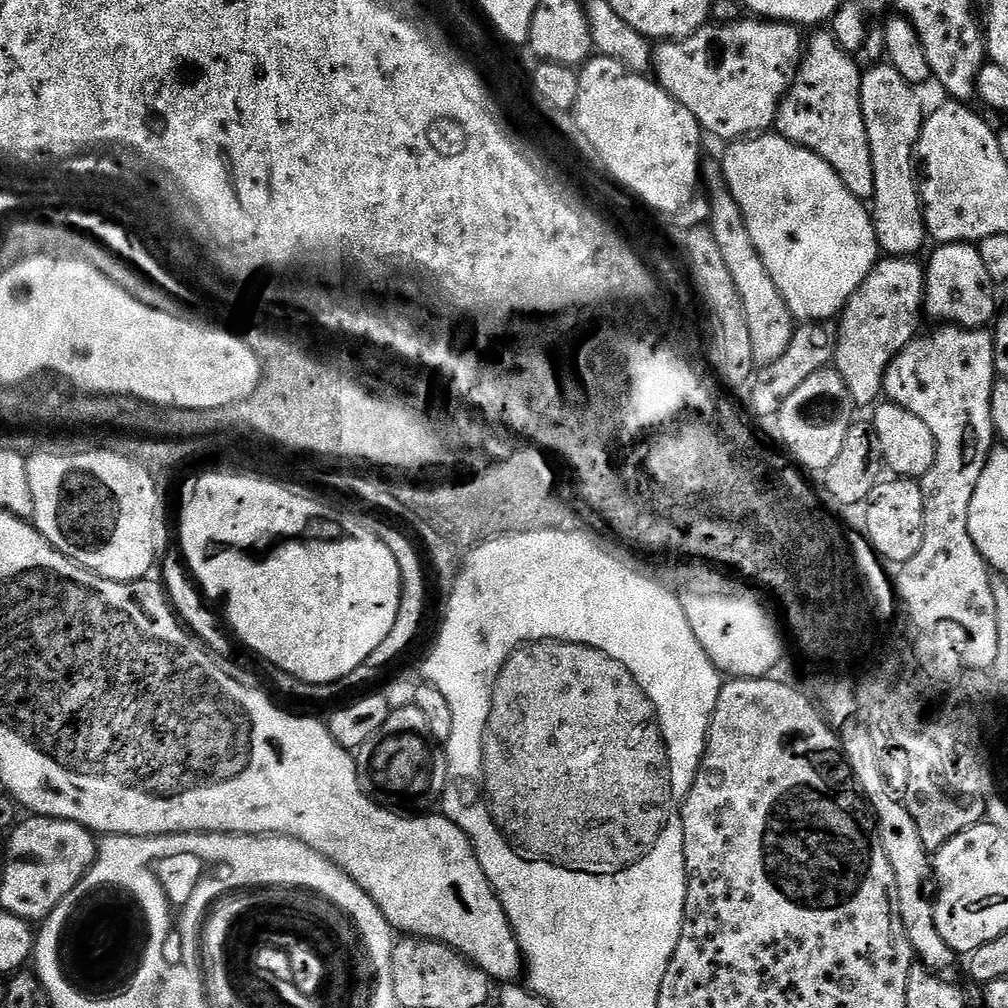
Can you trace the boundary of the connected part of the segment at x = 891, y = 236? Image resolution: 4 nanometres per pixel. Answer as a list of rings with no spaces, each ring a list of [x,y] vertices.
[[[876,62],[871,65],[872,69],[865,71],[861,75],[862,82],[862,118],[866,122],[866,138],[870,142],[870,154],[874,162],[874,194],[870,201],[870,211],[872,213],[872,225],[876,231],[876,243],[880,246],[881,253],[889,256],[907,256],[909,258],[915,257],[916,252],[920,252],[924,248],[924,243],[929,243],[930,237],[926,226],[924,225],[924,207],[920,201],[920,186],[918,183],[918,164],[914,159],[914,149],[920,140],[920,131],[926,119],[926,108],[920,105],[920,100],[916,97],[917,89],[913,85],[906,82],[906,78],[902,78],[902,74],[898,74],[898,70],[894,70],[892,65],[887,62]]]

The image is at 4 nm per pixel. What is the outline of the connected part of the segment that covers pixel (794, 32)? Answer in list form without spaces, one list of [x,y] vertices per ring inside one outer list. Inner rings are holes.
[[[747,18],[748,20],[733,19],[731,22],[716,22],[711,26],[700,28],[694,34],[690,34],[685,40],[666,40],[655,45],[652,54],[652,67],[654,71],[654,79],[660,87],[665,88],[674,99],[682,106],[686,106],[686,110],[690,110],[690,114],[694,114],[694,118],[699,122],[701,129],[705,133],[708,132],[712,136],[717,136],[723,142],[736,142],[741,138],[751,138],[757,134],[764,134],[769,131],[776,123],[776,115],[778,114],[778,106],[780,101],[784,99],[788,93],[788,87],[796,79],[796,71],[800,68],[800,59],[806,51],[806,40],[802,35],[801,29],[795,24],[785,24],[769,20],[767,18]]]

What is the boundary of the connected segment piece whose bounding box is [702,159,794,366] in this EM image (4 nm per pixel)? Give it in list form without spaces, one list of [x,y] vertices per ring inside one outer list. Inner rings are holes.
[[[708,159],[703,161],[702,184],[708,187],[706,195],[712,211],[710,227],[714,242],[718,242],[718,250],[722,250],[726,270],[730,270],[730,278],[734,278],[738,298],[742,298],[742,310],[746,310],[746,326],[750,326],[750,346],[754,346],[754,358],[760,366],[773,364],[782,358],[782,354],[786,354],[786,346],[790,346],[794,317],[778,286],[774,286],[774,278],[770,278],[770,270],[766,270],[766,262],[762,262],[762,254],[758,254],[758,246],[754,246],[750,230],[746,230],[746,218],[742,218],[742,210],[738,202],[734,202],[723,167],[717,161],[716,164]]]

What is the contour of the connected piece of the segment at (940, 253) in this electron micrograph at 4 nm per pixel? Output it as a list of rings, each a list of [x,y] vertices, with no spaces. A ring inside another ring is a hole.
[[[975,243],[941,244],[926,260],[924,274],[924,312],[932,322],[944,326],[962,328],[984,328],[993,323],[998,312],[996,304],[997,285],[986,274],[986,265],[980,257],[980,249]]]

